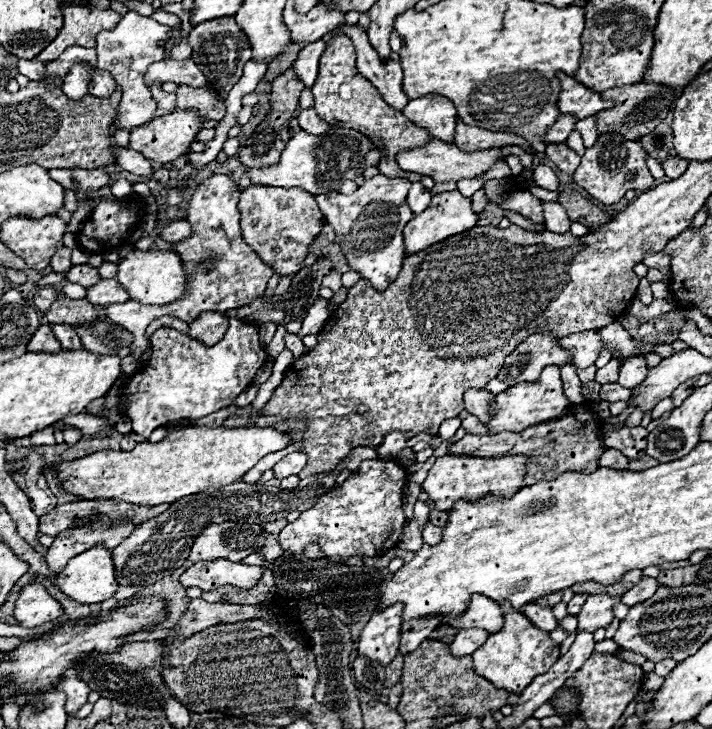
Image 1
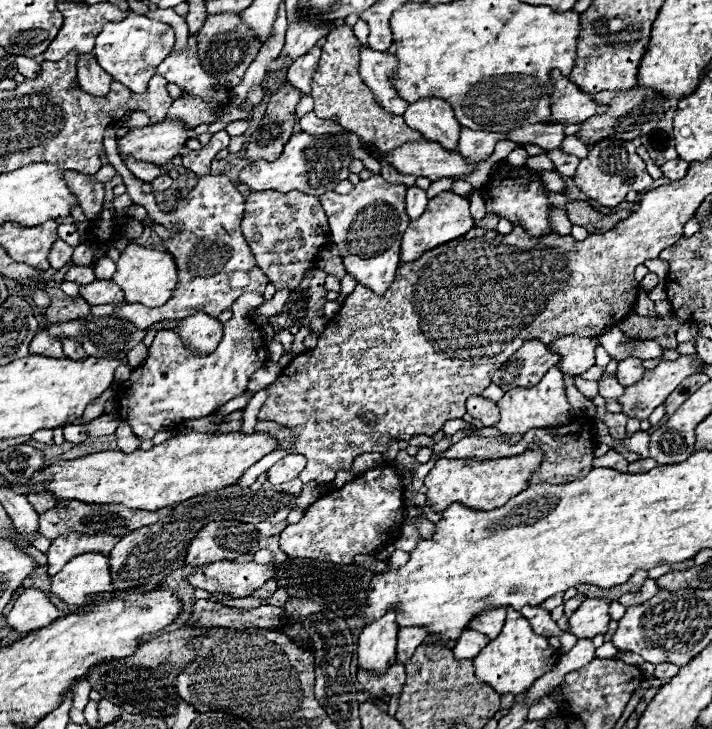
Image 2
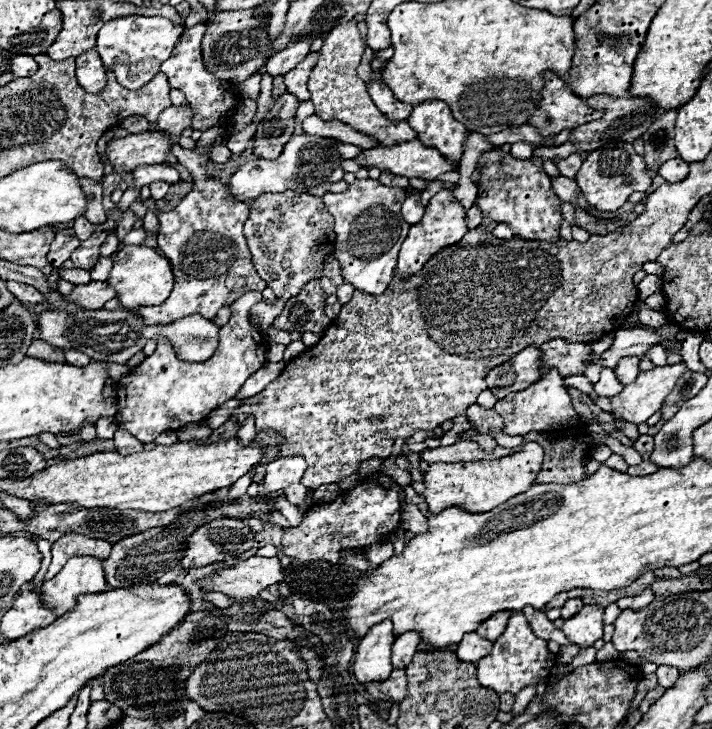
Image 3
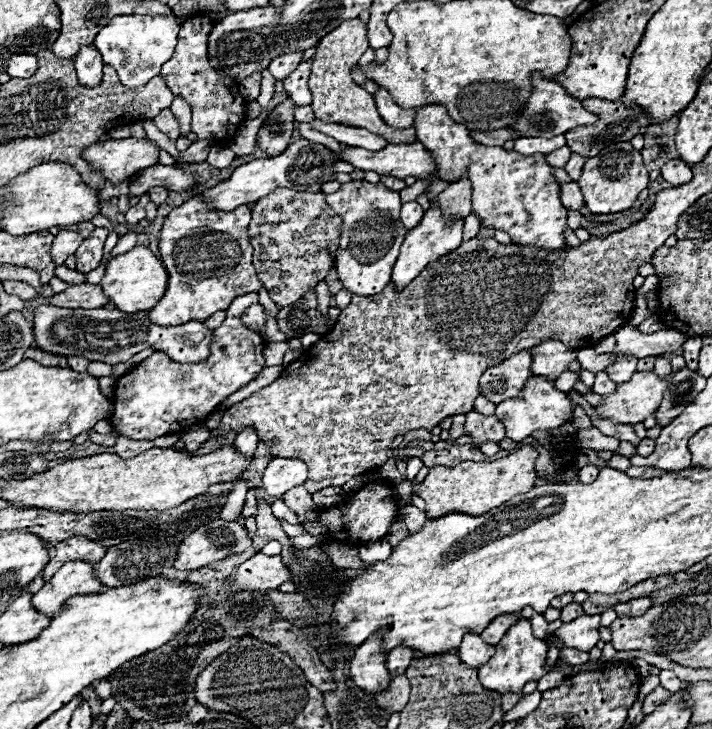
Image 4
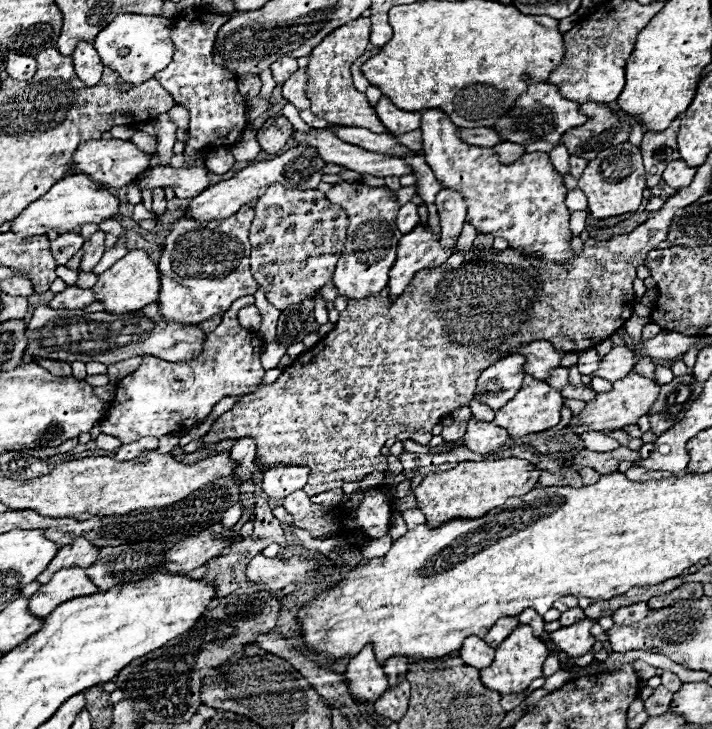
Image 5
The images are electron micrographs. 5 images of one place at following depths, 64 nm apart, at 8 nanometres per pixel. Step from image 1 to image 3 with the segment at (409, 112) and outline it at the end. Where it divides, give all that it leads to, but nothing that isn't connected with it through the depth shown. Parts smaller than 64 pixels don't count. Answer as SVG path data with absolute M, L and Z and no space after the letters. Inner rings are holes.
M430 100L416 104L406 122L418 132L420 142L436 146L448 160L460 162L464 152L462 142L468 130L452 118L452 112L444 102Z

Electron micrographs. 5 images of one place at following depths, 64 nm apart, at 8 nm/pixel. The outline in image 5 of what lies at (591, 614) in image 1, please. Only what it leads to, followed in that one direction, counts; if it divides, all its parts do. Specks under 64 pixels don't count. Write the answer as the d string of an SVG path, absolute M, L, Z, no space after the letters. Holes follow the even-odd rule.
M584 618L572 626L562 626L550 634L550 640L556 644L560 652L568 656L584 656L592 650L596 638L590 634L590 628L596 624L592 618Z

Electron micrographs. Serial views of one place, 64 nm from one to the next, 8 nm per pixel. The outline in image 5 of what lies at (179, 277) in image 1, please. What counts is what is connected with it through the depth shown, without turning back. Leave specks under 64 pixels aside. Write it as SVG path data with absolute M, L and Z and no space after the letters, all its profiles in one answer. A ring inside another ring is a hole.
M130 250L124 258L120 258L116 264L112 264L106 272L98 276L98 282L94 286L96 298L104 304L104 310L110 314L124 314L132 310L142 310L144 306L152 304L158 298L160 292L160 270L158 264L150 260L150 256L144 250Z

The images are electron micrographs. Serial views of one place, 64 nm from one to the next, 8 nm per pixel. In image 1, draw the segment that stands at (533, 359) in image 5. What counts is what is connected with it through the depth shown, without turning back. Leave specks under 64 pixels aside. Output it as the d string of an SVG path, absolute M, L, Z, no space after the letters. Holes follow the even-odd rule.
M588 330L588 332L564 336L564 338L560 338L560 344L564 348L572 350L574 356L572 356L570 364L576 366L576 368L586 368L586 366L594 364L600 350L606 348L606 344L602 342L598 330Z

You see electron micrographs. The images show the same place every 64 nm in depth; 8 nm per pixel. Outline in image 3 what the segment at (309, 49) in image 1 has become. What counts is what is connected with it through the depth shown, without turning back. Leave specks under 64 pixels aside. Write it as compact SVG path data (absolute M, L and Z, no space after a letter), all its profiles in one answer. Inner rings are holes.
M310 52L302 62L298 62L298 66L294 70L290 70L284 80L286 80L286 88L288 92L292 92L300 102L302 100L310 100L310 92L308 92L308 78L312 72L312 66L318 62L318 52Z

